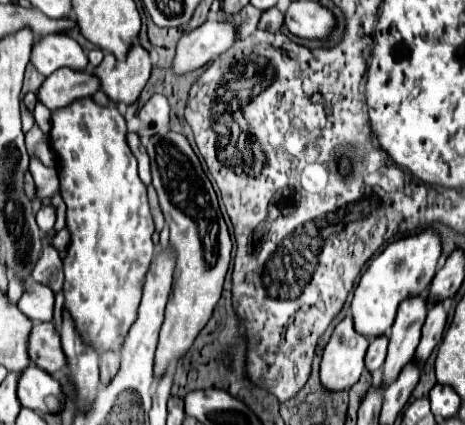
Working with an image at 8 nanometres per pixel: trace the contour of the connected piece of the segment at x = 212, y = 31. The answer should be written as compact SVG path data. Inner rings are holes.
M206 21L192 33L184 33L178 43L176 57L172 61L174 71L188 73L194 71L220 53L228 51L236 41L236 25L232 21Z

